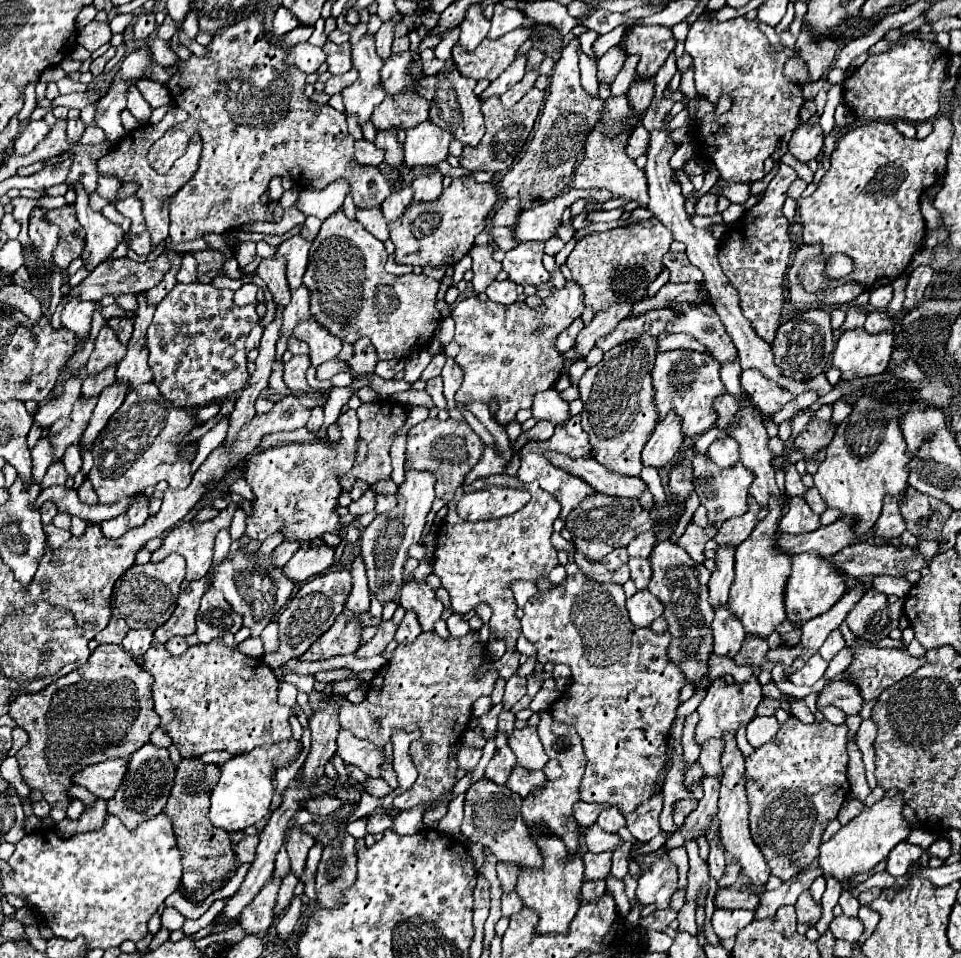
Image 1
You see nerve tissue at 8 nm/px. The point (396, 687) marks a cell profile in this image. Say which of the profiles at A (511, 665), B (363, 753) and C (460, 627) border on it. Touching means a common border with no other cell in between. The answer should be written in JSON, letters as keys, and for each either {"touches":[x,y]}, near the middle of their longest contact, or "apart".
{"A":{"touches":[487,671]},"B":{"touches":[361,738]},"C":{"touches":[462,636]}}

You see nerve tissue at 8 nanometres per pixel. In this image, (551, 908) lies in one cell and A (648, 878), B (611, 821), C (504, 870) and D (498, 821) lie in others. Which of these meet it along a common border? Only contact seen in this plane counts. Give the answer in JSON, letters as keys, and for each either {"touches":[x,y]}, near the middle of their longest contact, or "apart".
{"A":"apart","B":"apart","C":{"touches":[517,879]},"D":{"touches":[540,853]}}

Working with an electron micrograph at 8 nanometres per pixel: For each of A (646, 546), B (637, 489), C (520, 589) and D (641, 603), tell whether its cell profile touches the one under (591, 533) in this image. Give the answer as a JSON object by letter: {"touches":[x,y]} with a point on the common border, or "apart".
{"A":{"touches":[638,534]},"B":{"touches":[616,496]},"C":"apart","D":"apart"}

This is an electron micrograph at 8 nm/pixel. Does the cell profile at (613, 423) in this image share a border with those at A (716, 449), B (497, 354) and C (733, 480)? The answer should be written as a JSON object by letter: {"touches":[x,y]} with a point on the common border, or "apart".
{"A":"apart","B":"apart","C":"apart"}

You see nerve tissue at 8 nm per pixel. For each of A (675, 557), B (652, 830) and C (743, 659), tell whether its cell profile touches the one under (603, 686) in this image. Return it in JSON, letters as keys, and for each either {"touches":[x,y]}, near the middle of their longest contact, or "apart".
{"A":{"touches":[673,661]},"B":{"touches":[641,803]},"C":"apart"}

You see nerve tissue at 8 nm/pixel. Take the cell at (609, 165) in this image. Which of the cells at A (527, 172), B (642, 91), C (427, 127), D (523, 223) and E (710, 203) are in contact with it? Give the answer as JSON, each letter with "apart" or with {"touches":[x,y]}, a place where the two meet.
{"A":{"touches":[586,140]},"B":{"touches":[632,106]},"C":"apart","D":{"touches":[594,189]},"E":"apart"}

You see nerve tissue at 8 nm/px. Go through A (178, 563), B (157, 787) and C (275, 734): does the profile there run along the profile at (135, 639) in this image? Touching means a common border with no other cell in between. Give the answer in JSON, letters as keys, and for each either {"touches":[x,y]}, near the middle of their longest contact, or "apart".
{"A":{"touches":[142,628]},"B":"apart","C":{"touches":[148,648]}}

